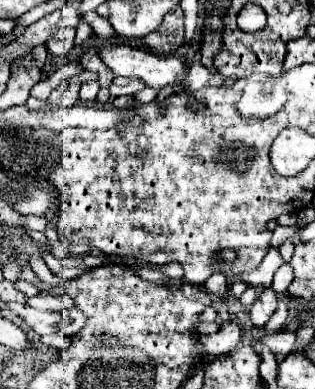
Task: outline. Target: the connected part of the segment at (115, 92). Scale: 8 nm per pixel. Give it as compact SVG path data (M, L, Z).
M114 77L112 85L110 85L110 95L112 97L120 97L120 95L132 95L136 91L144 89L142 81L136 79L124 79L124 77Z

